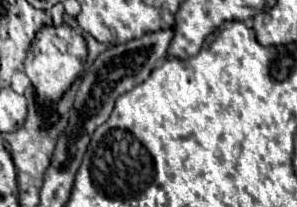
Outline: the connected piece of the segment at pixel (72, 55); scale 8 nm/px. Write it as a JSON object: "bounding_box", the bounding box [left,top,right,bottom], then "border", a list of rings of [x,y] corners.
{"bounding_box":[26,22,86,102],"border":[[[66,22],[60,26],[42,26],[28,50],[26,56],[26,76],[32,80],[38,100],[48,102],[48,100],[58,100],[70,84],[78,78],[86,62],[86,40],[82,34],[72,30]]]}

